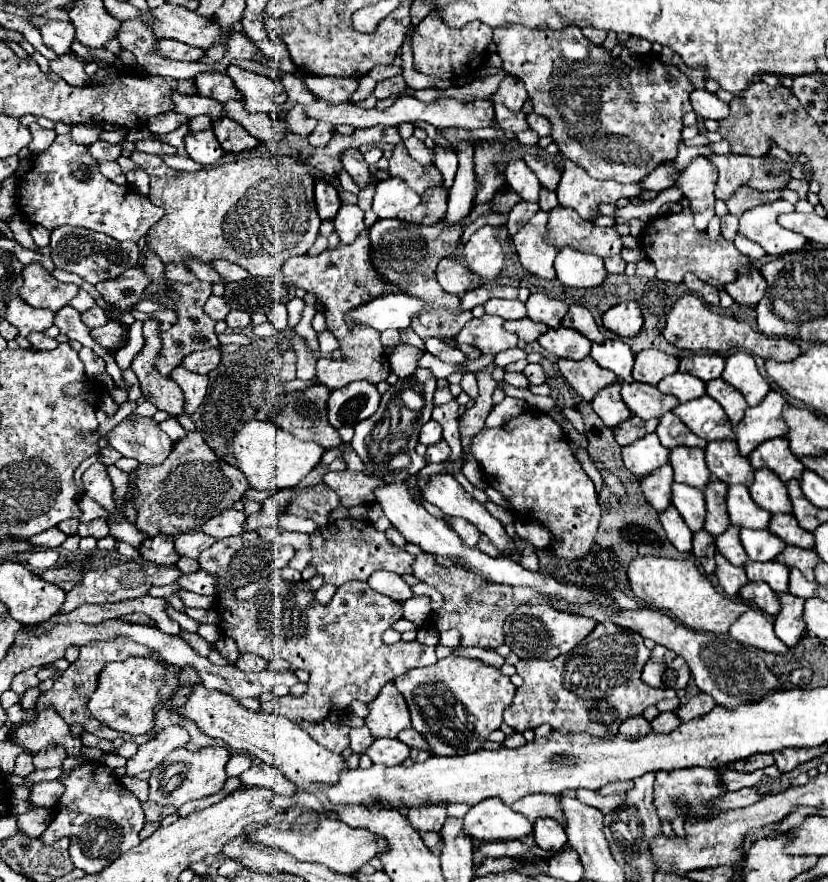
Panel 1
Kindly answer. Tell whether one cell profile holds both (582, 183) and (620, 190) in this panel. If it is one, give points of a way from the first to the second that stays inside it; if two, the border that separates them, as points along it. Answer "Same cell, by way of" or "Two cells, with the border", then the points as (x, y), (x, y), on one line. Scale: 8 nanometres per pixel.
Same cell, by way of (601, 191)

